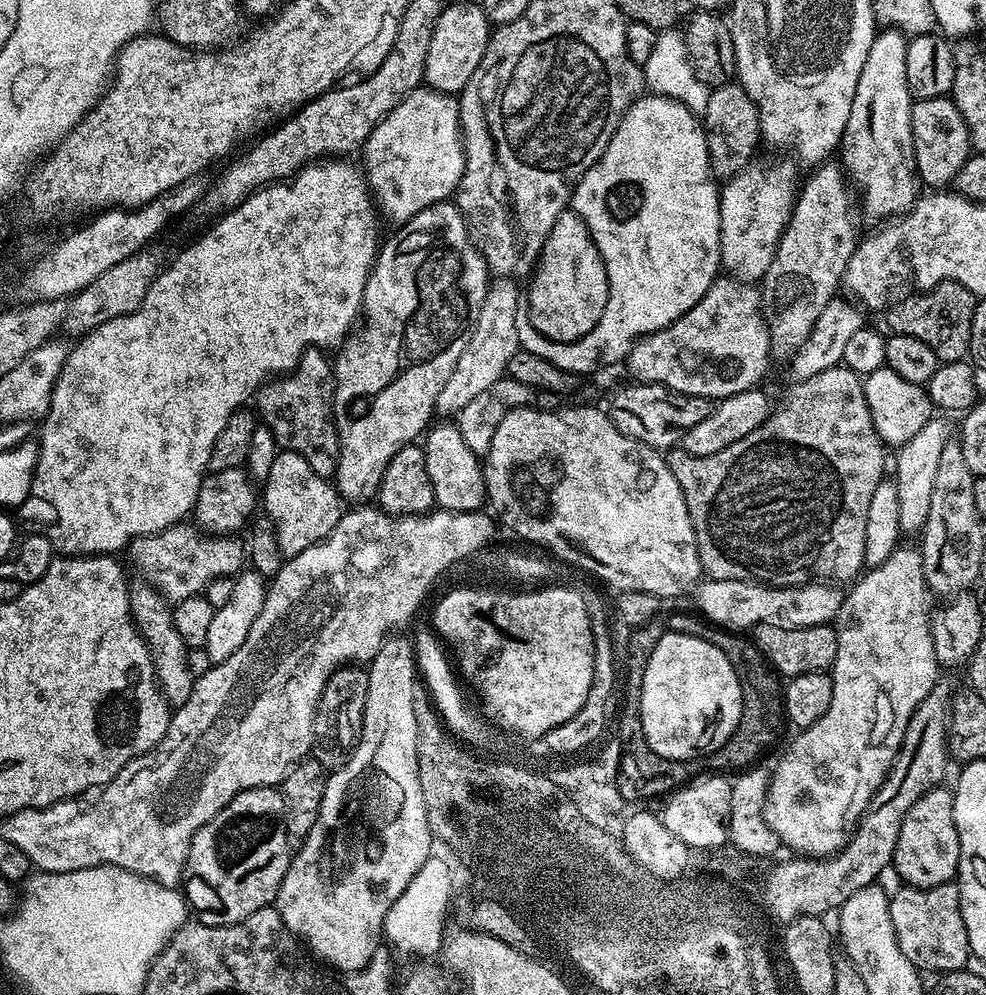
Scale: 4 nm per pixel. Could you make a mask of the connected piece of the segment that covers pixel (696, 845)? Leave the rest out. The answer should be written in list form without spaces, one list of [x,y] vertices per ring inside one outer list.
[[[708,774],[712,776],[693,775],[687,784],[675,789],[663,801],[664,812],[662,811],[662,819],[666,830],[670,830],[670,834],[674,834],[674,838],[682,838],[682,842],[686,842],[689,849],[692,850],[711,850],[723,849],[729,843],[728,838],[728,815],[730,814],[730,806],[732,805],[732,785],[731,779],[727,780],[724,774]]]

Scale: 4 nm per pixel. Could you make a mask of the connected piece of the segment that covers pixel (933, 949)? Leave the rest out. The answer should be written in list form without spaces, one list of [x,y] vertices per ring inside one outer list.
[[[959,883],[933,888],[900,886],[890,896],[890,922],[894,922],[894,934],[902,954],[906,954],[906,958],[910,958],[912,965],[919,968],[921,973],[958,972],[970,960],[966,922],[960,909]]]

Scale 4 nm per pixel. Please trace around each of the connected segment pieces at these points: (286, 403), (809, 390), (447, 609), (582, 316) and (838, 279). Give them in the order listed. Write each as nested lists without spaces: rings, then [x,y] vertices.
[[[308,348],[295,368],[287,374],[281,374],[261,384],[254,397],[254,404],[260,407],[259,415],[265,427],[274,434],[277,445],[285,451],[301,452],[320,477],[333,479],[336,475],[337,461],[340,458],[340,439],[336,433],[336,421],[332,414],[332,394],[336,391],[334,364],[328,360],[321,349]]]
[[[824,366],[821,367],[818,374],[814,374],[814,378],[806,378],[805,380],[793,383],[793,388],[784,396],[784,401],[779,401],[778,406],[773,407],[772,413],[766,418],[766,422],[762,426],[758,426],[758,430],[750,430],[750,434],[746,434],[746,438],[738,438],[738,442],[734,442],[734,446],[726,446],[726,450],[718,450],[718,454],[706,454],[705,456],[695,456],[684,451],[683,447],[676,446],[672,453],[667,453],[666,459],[670,470],[674,474],[674,478],[678,478],[678,486],[682,486],[682,494],[686,498],[686,506],[688,513],[692,519],[692,525],[696,531],[696,541],[698,542],[698,554],[700,555],[700,567],[705,577],[714,580],[754,580],[757,582],[771,582],[777,586],[788,586],[793,582],[844,582],[840,580],[848,580],[852,582],[857,579],[865,571],[864,555],[866,554],[866,510],[870,510],[870,497],[874,494],[874,486],[878,486],[880,481],[885,479],[884,472],[884,451],[886,445],[880,439],[880,434],[874,426],[874,418],[870,418],[870,406],[866,406],[866,398],[864,397],[864,382],[858,373],[854,370],[843,366]]]
[[[572,586],[540,587],[533,587],[533,592],[456,588],[446,593],[432,612],[431,627],[435,635],[454,653],[459,675],[465,681],[472,680],[484,715],[497,728],[521,738],[544,735],[574,718],[587,700],[594,674],[595,642],[586,602]]]
[[[571,208],[564,210],[550,230],[544,249],[533,273],[534,282],[526,294],[526,309],[530,322],[537,332],[556,343],[580,340],[598,324],[609,300],[609,280],[600,256],[600,248],[593,242],[589,228],[578,213]]]
[[[825,162],[815,165],[811,169],[812,172],[808,176],[808,181],[803,181],[802,187],[799,189],[796,205],[792,208],[792,217],[788,220],[788,225],[784,227],[780,233],[780,241],[778,242],[778,250],[774,254],[774,262],[770,262],[770,270],[766,270],[762,281],[762,307],[764,309],[764,319],[768,321],[768,331],[772,338],[772,350],[778,357],[791,357],[792,353],[797,352],[806,342],[806,338],[810,334],[810,330],[814,326],[814,322],[818,322],[818,314],[822,314],[822,310],[826,310],[826,306],[841,291],[844,283],[844,275],[846,274],[846,266],[850,262],[850,258],[854,254],[858,243],[858,235],[856,236],[856,216],[858,220],[858,196],[854,191],[853,185],[848,179],[848,173],[844,171],[839,163]]]

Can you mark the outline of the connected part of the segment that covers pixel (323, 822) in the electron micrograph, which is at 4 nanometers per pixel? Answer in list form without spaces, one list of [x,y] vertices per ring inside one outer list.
[[[393,634],[384,640],[367,665],[368,689],[360,741],[351,756],[337,767],[340,769],[329,775],[318,818],[303,837],[304,845],[295,849],[274,901],[282,922],[306,945],[307,951],[341,974],[362,970],[370,962],[374,950],[381,947],[384,919],[390,906],[398,902],[398,894],[410,886],[410,878],[422,870],[422,862],[431,855],[431,832],[418,768],[416,646],[409,637],[407,640],[400,635],[404,634]]]

